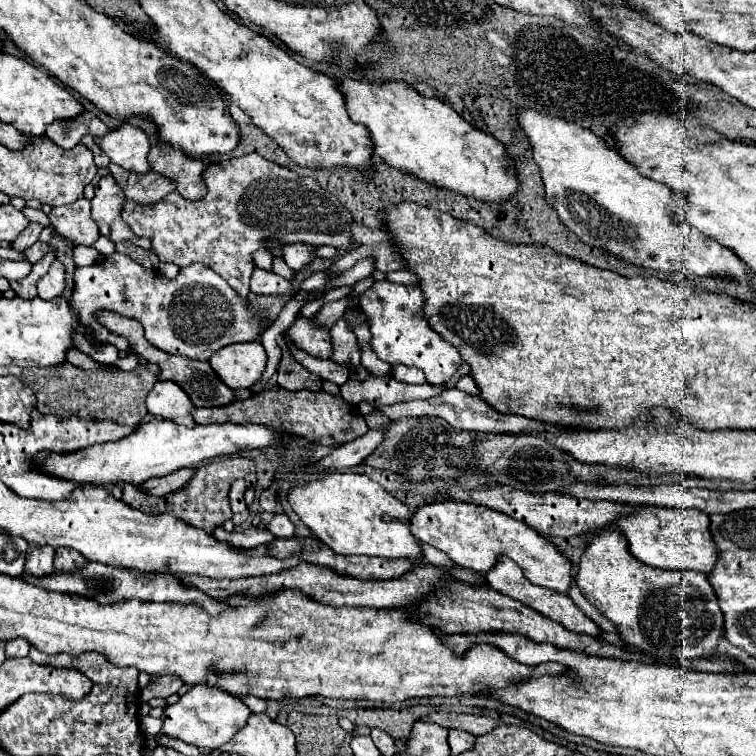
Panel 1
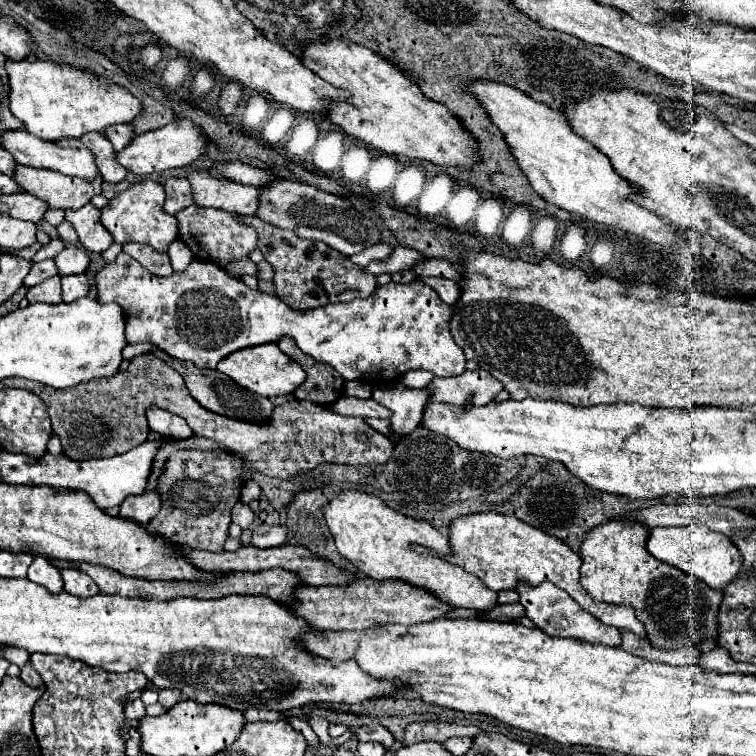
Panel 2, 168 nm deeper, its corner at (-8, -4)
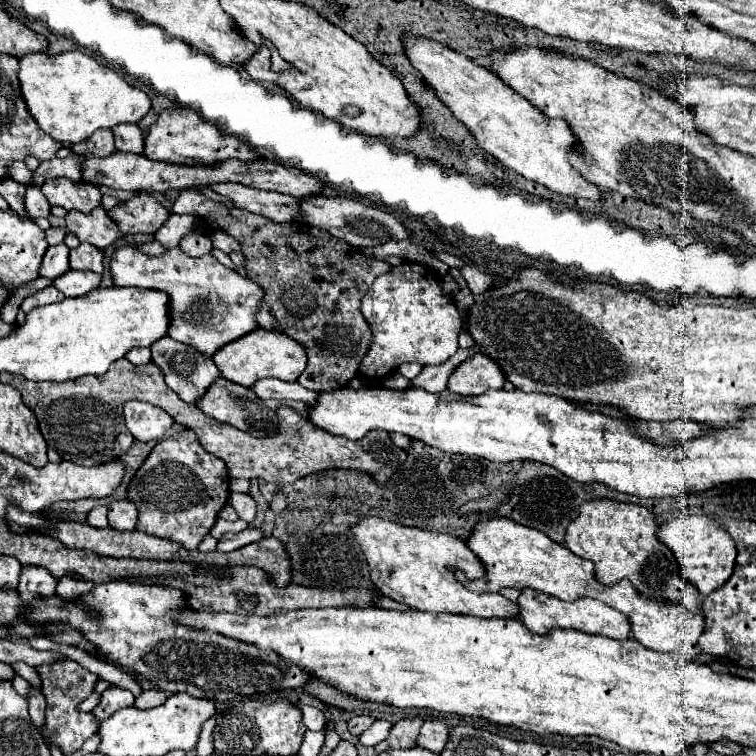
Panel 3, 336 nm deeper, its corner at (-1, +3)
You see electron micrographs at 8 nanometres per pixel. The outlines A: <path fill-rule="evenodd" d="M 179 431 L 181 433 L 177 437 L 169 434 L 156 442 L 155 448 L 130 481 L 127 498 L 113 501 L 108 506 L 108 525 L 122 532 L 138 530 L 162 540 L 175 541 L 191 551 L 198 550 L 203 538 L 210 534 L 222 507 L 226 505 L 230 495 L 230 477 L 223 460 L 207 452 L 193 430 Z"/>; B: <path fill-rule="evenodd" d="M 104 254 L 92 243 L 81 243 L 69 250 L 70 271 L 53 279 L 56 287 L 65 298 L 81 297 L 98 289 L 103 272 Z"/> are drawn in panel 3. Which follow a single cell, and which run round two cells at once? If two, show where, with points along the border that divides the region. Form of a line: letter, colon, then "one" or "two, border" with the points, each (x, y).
A: two, border (127, 498), (136, 507), (136, 529)
B: two, border (70, 270), (92, 270), (100, 274)

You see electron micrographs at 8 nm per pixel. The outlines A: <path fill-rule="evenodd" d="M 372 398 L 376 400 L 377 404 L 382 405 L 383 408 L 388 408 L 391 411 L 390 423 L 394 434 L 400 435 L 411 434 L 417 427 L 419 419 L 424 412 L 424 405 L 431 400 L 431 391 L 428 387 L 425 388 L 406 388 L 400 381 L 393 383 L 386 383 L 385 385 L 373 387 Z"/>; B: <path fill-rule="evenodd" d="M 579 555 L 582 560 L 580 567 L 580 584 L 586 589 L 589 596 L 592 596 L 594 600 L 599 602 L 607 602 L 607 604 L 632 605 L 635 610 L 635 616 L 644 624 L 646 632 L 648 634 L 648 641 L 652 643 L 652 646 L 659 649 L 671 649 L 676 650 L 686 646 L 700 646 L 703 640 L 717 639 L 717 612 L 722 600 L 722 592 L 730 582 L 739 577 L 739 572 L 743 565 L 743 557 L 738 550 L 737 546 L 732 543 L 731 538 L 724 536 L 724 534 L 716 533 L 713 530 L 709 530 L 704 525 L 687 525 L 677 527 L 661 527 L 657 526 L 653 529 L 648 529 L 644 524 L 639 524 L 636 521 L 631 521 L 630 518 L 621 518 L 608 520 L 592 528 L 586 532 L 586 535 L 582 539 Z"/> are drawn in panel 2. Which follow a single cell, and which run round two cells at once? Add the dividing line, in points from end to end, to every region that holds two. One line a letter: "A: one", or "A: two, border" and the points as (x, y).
A: one
B: two, border (649, 529), (646, 548), (655, 557), (688, 571), (709, 587), (721, 592)

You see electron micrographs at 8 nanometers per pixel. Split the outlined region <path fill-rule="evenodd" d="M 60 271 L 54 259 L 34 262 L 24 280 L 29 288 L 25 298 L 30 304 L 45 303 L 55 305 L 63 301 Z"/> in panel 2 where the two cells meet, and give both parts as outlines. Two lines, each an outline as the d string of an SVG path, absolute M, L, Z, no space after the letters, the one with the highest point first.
M45 259L41 262L34 262L32 267L30 267L30 272L26 275L24 285L30 289L59 275L60 271L57 268L56 261L54 261L54 259Z
M56 276L28 289L25 298L30 304L45 303L55 305L63 301L61 291L61 277Z

